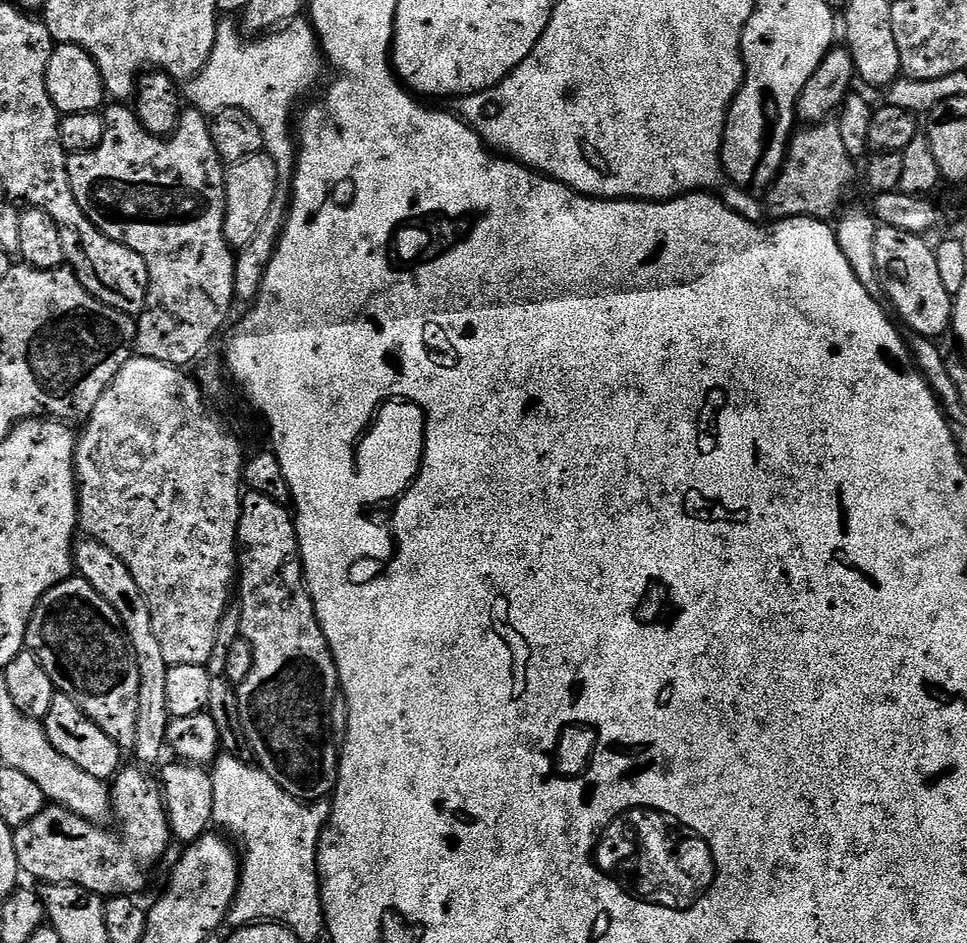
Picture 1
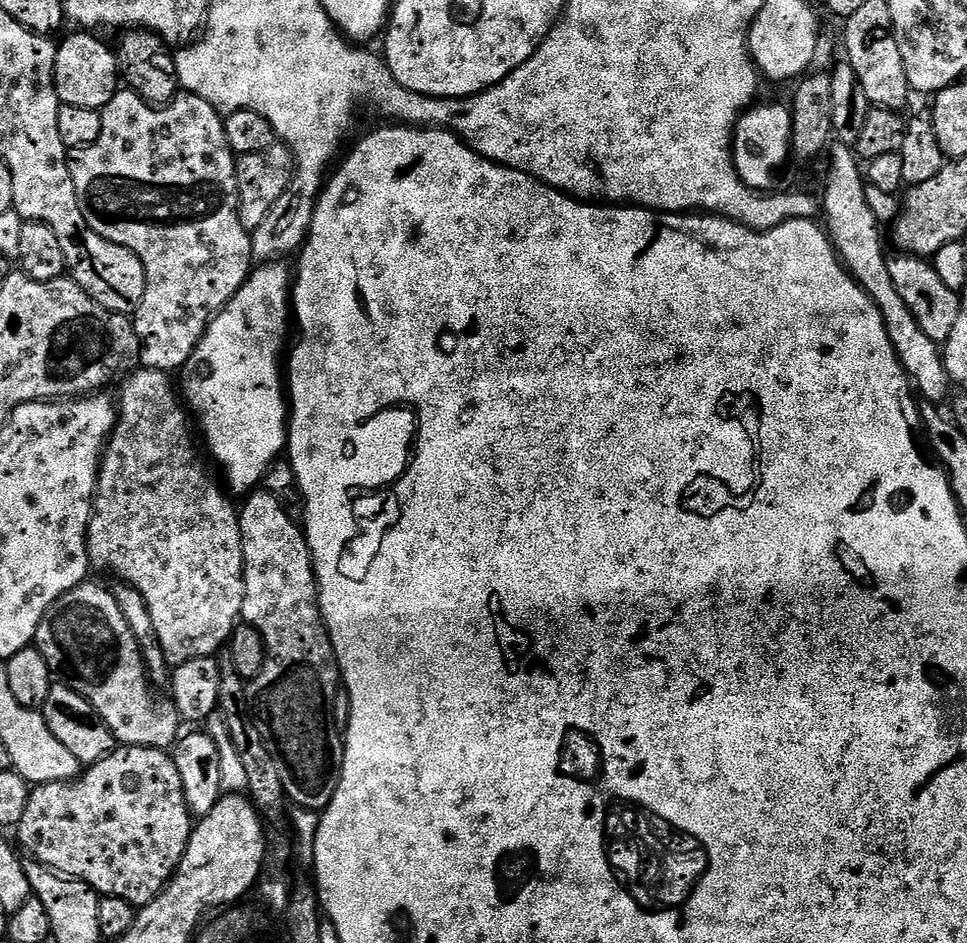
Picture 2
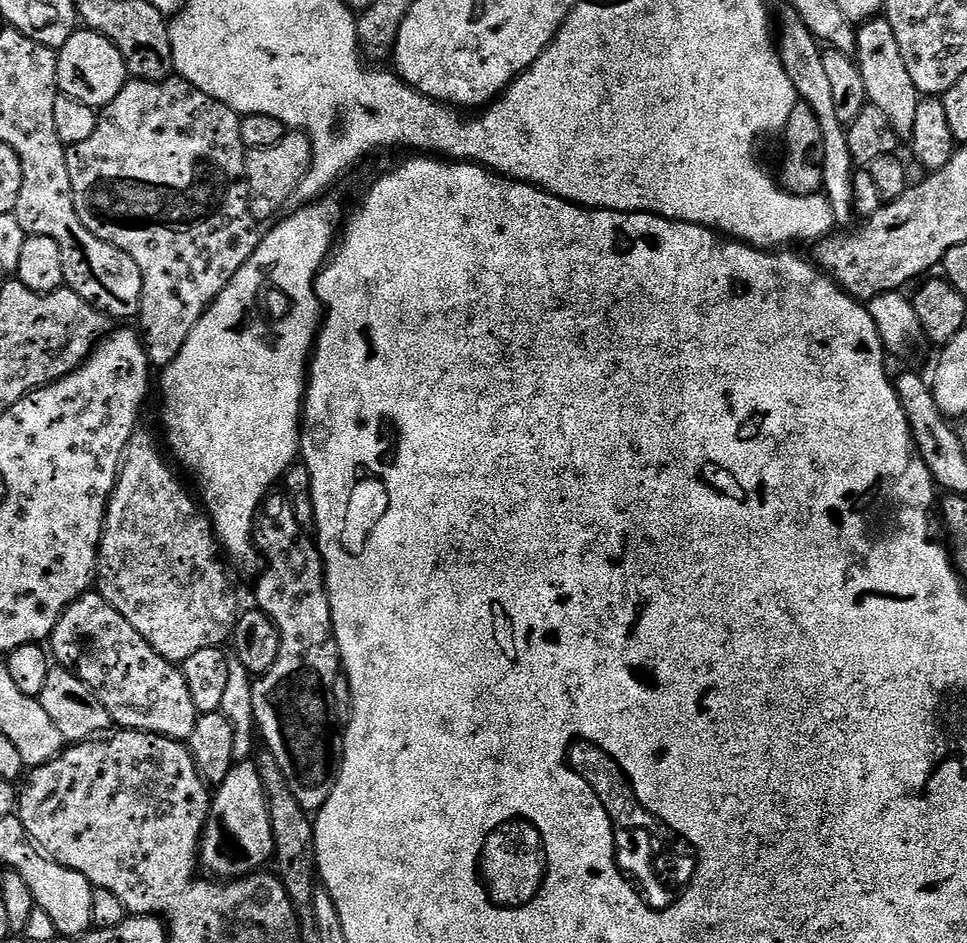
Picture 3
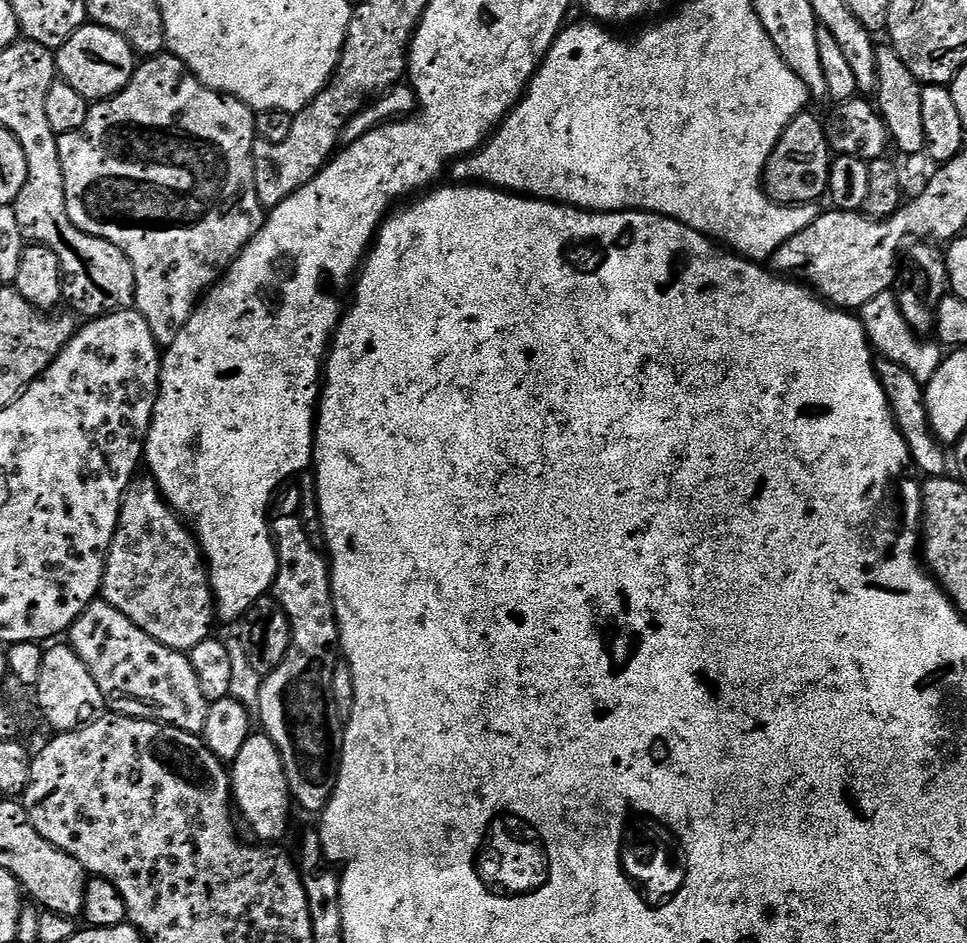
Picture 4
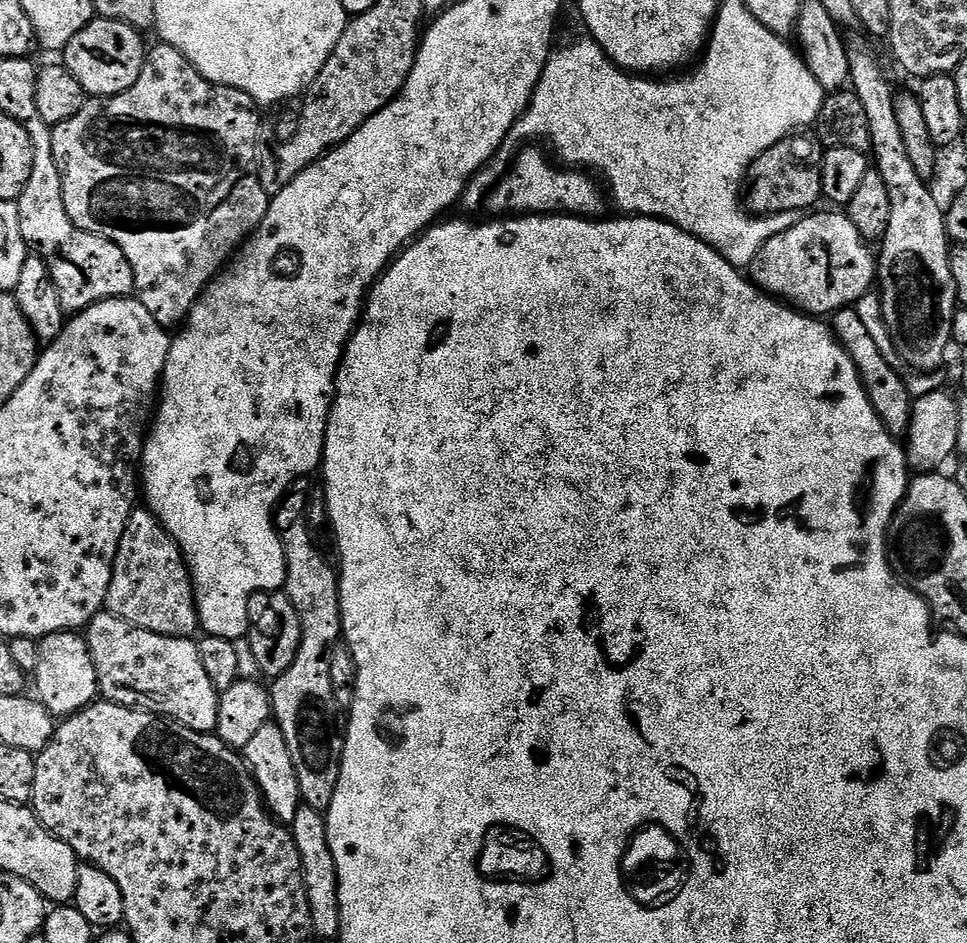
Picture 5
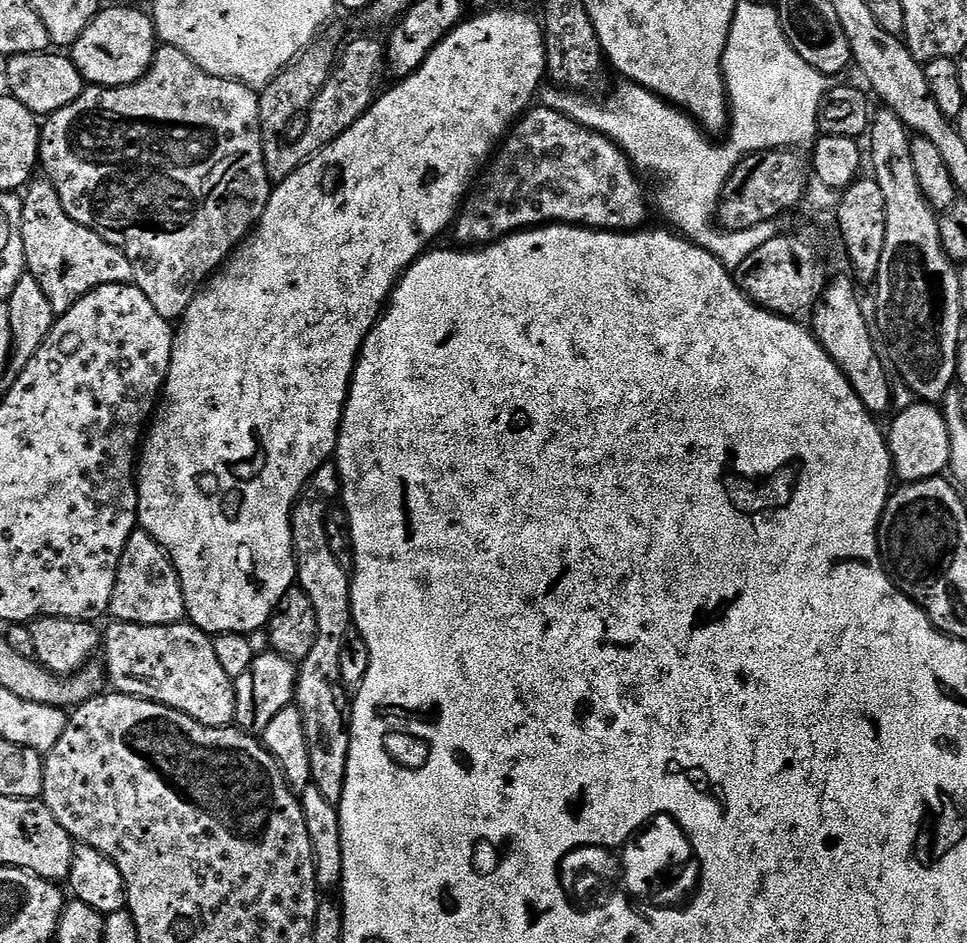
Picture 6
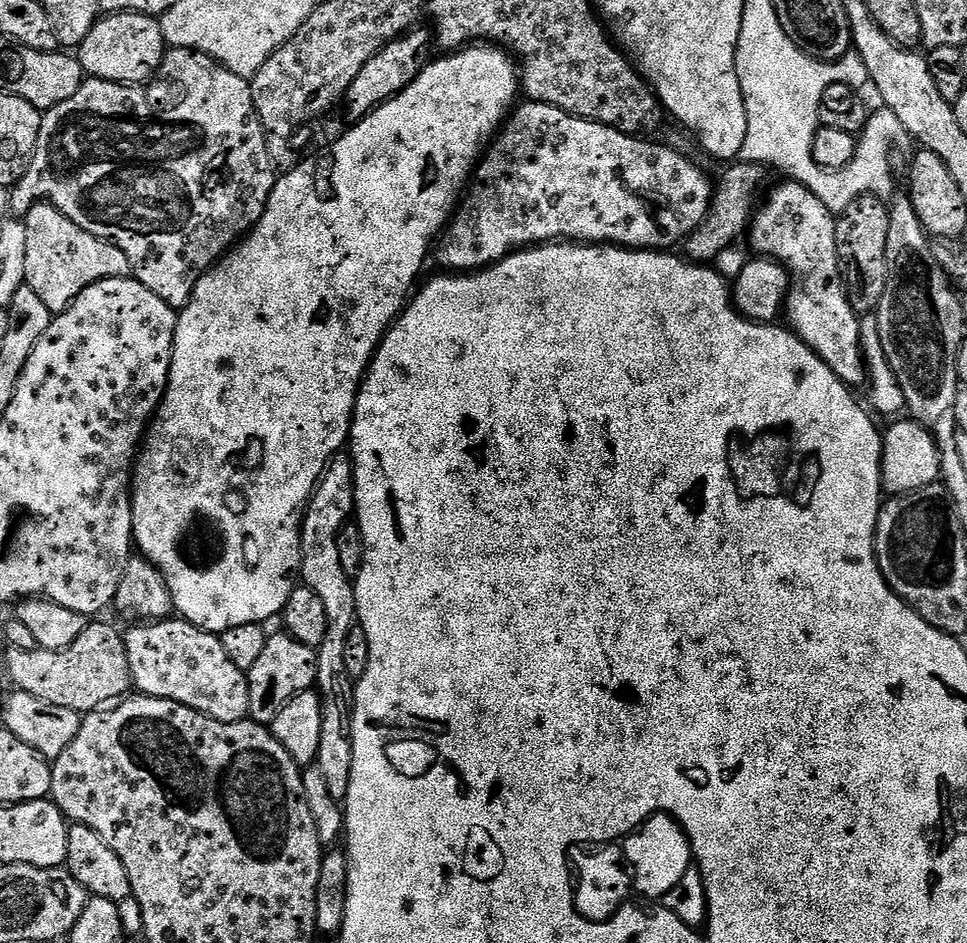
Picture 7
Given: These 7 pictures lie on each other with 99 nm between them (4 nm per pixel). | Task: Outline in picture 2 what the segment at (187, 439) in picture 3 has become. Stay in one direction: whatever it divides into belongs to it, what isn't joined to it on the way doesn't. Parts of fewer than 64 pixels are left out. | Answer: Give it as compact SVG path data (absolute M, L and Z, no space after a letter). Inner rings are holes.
M264 262L253 267L238 294L234 294L234 298L226 302L223 310L208 321L204 337L182 369L182 396L198 425L199 435L202 440L204 435L204 440L208 443L207 455L212 455L220 463L220 468L228 479L227 487L232 487L236 492L244 492L243 494L251 493L263 481L268 467L275 460L281 459L288 447L290 401L286 395L282 357L290 344L288 324L290 328L294 316L290 307L293 283L293 273L284 262Z

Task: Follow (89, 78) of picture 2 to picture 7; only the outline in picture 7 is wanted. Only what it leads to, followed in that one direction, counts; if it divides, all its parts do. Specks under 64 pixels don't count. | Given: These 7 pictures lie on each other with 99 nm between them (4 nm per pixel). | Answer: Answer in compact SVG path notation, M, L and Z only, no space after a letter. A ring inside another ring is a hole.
M113 12L97 20L94 30L86 34L86 42L78 49L80 65L84 67L85 77L94 80L109 80L115 84L140 86L153 79L164 63L166 45L157 17L146 16L143 12Z

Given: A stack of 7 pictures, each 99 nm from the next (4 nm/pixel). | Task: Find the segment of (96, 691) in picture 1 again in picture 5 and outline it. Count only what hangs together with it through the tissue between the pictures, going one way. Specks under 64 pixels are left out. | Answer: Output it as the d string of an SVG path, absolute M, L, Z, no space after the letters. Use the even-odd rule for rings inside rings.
M107 610L100 611L90 621L86 639L98 674L100 696L105 701L127 708L143 708L145 712L156 712L159 716L167 716L169 720L177 720L182 726L190 726L190 730L215 733L220 713L220 693L210 680L210 674L206 672L206 662L202 660L200 645L195 639L154 634Z

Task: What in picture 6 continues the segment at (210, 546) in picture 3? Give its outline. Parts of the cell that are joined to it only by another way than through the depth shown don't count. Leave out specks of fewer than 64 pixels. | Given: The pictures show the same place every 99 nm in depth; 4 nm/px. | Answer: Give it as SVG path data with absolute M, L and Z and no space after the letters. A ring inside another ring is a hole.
M148 532L130 534L118 562L118 578L108 607L111 619L122 624L178 624L185 619L182 582L168 552Z

